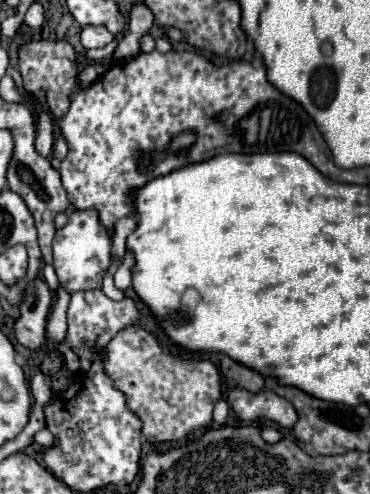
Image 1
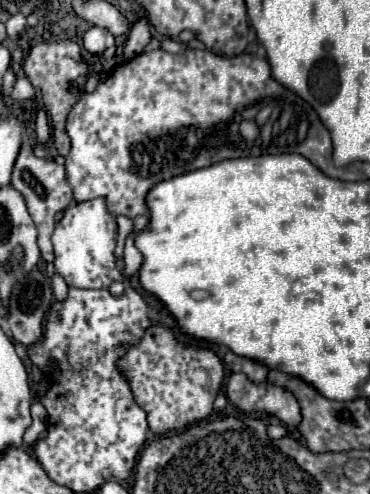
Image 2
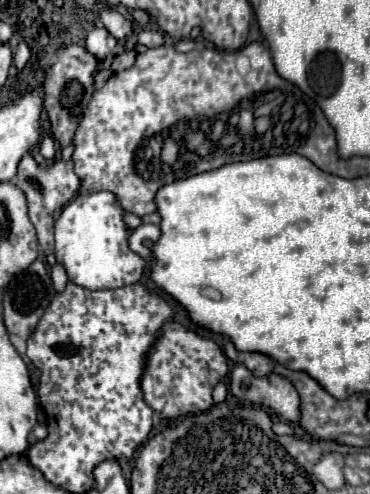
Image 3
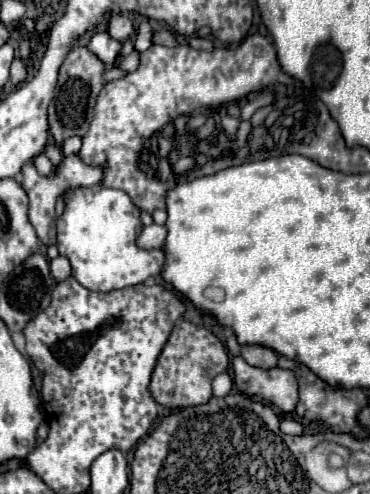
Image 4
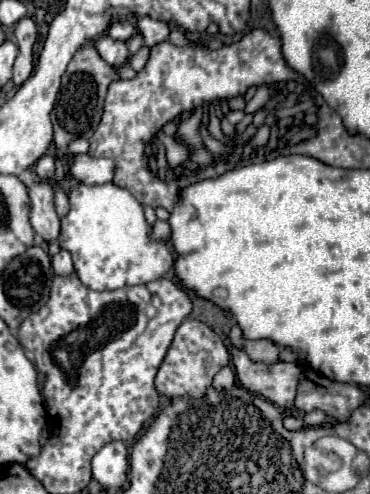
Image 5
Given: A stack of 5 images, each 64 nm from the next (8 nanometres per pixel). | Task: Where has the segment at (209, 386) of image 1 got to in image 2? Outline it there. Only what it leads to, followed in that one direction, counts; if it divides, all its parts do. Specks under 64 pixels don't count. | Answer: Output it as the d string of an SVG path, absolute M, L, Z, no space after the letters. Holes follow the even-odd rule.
M156 324L148 328L148 336L128 354L132 354L132 358L124 356L120 366L128 372L136 402L148 412L152 432L180 430L192 424L192 420L204 420L212 414L216 392L224 380L224 364L212 348L190 344L174 330ZM172 366L178 368L172 370Z

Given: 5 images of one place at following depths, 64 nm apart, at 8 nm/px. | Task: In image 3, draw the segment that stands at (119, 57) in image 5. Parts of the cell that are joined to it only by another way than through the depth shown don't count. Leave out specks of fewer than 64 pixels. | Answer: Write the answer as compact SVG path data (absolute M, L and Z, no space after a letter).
M94 28L88 38L86 38L86 50L92 52L98 60L104 60L106 56L112 54L116 46L116 40L110 36L110 32L106 28Z

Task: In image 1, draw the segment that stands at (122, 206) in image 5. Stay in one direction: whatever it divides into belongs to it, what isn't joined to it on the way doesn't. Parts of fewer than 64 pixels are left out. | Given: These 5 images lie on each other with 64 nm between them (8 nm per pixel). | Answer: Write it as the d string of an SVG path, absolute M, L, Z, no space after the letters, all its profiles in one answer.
M96 208L88 210L72 210L68 214L66 226L56 230L54 236L54 270L58 274L60 284L68 292L78 290L94 290L102 288L102 280L112 262L112 232L100 222L100 214Z

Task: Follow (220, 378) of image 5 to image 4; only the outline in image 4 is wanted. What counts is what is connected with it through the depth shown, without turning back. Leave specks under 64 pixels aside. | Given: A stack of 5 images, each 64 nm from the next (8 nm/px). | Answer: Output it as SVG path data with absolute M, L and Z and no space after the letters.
M220 372L220 374L214 378L212 388L214 388L214 394L216 394L216 396L226 396L226 394L234 388L232 376L230 376L228 372Z

